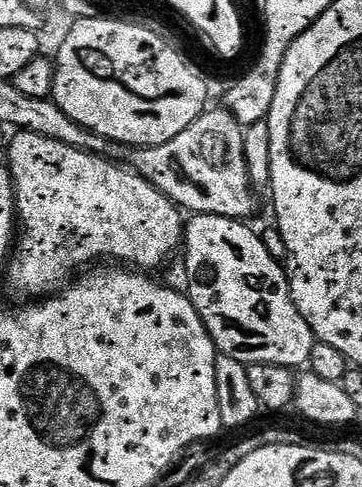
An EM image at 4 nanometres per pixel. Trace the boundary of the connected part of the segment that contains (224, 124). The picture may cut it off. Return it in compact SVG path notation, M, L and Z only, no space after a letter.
M220 107L205 111L177 139L169 139L164 145L152 145L150 147L135 147L130 150L130 168L140 177L157 187L170 201L178 205L180 210L188 214L208 213L209 215L221 215L234 221L246 222L259 209L259 197L256 186L251 183L247 156L245 155L244 126L231 114L230 109Z

